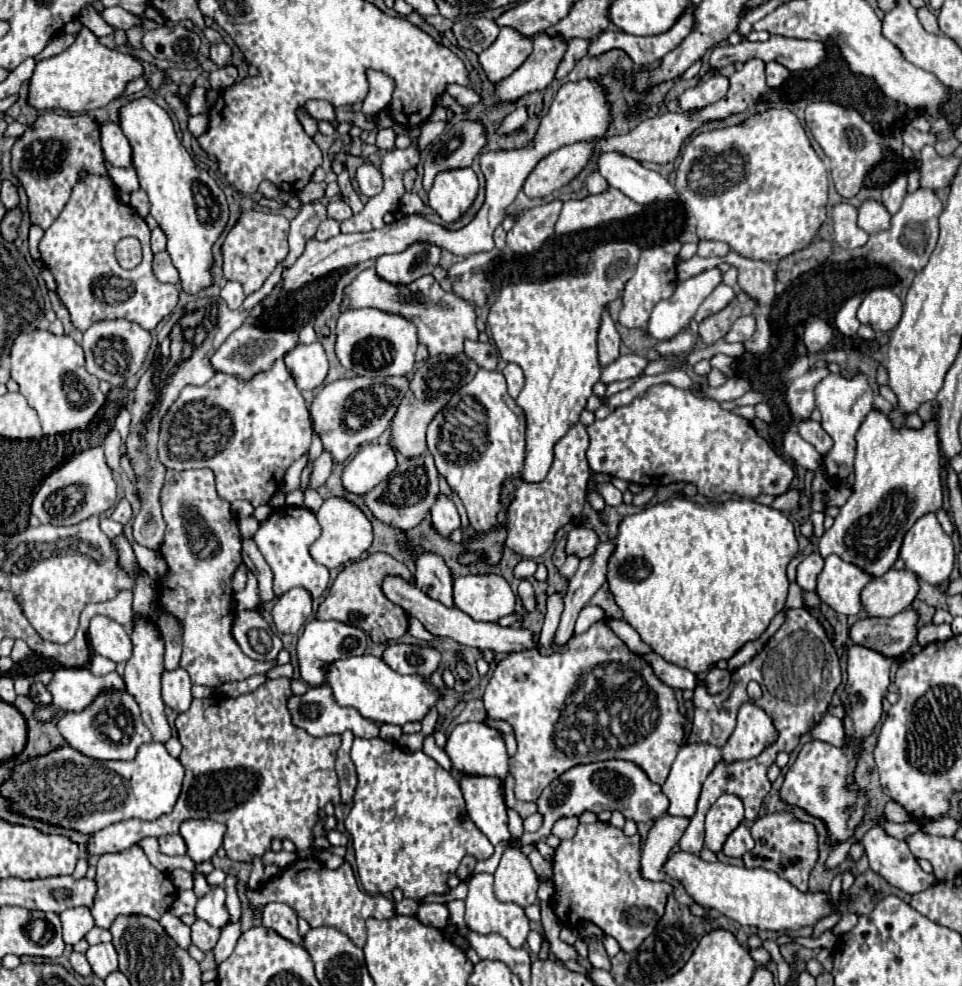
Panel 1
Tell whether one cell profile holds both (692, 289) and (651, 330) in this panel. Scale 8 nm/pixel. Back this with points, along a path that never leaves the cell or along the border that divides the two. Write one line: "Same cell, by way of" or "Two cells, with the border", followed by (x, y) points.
Same cell, by way of (673, 311)

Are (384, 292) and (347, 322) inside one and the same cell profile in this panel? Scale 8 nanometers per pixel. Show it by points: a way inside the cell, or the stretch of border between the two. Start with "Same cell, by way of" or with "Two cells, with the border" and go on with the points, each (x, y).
Two cells, with the border (341, 314), (351, 310), (370, 308), (402, 316), (416, 325), (419, 345)

